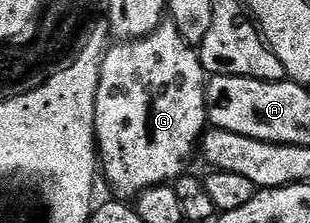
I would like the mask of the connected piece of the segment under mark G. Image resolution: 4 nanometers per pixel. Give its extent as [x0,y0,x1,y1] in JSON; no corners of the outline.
[95,20,208,202]

